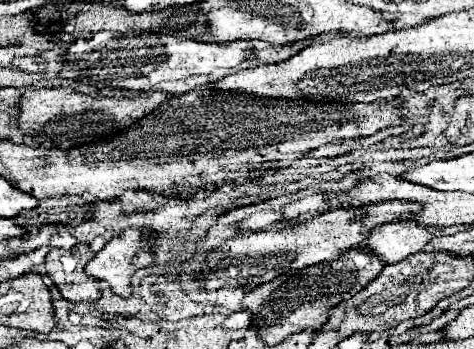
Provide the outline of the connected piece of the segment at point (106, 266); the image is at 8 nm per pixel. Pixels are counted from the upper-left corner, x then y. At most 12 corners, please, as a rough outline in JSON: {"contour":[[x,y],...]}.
{"contour":[[127,227],[85,267],[131,297],[131,277],[153,267],[149,227]]}

